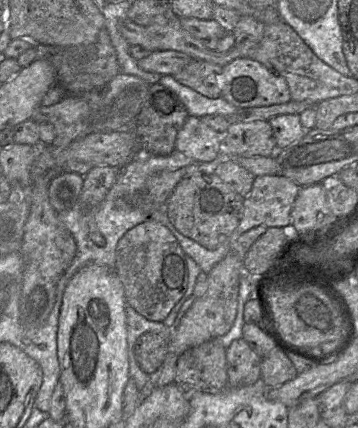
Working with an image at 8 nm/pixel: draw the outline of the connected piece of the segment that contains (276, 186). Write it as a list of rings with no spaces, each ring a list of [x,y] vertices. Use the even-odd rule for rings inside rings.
[[[282,175],[257,176],[249,194],[244,198],[240,222],[233,232],[239,237],[249,229],[264,225],[291,225],[291,210],[300,186]]]

